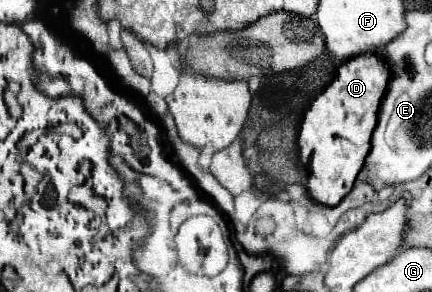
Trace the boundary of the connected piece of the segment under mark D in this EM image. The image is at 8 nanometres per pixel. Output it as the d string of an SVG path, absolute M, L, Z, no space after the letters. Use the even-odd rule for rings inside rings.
M361 54L339 66L335 80L311 100L299 124L299 158L307 170L307 196L323 206L335 206L351 190L377 126L377 110L391 78L389 66L377 54Z

